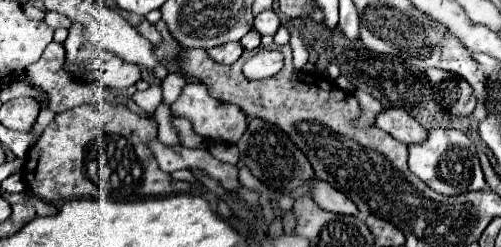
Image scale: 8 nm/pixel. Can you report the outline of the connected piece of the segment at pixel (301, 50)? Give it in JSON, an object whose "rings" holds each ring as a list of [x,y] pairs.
{"rings":[[[292,34],[290,36],[290,48],[292,48],[292,54],[294,54],[294,66],[296,70],[302,70],[304,64],[308,62],[308,50],[304,46],[304,40],[300,34]]]}

